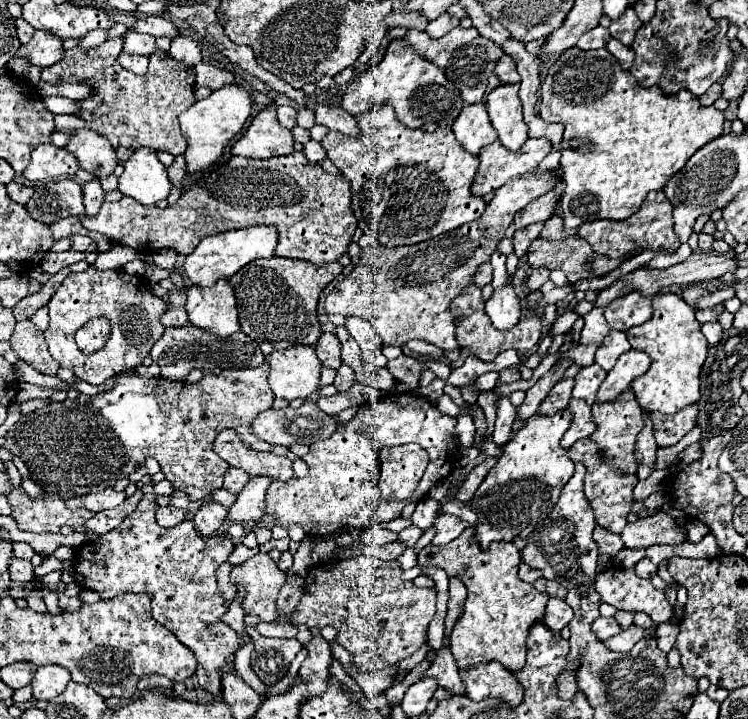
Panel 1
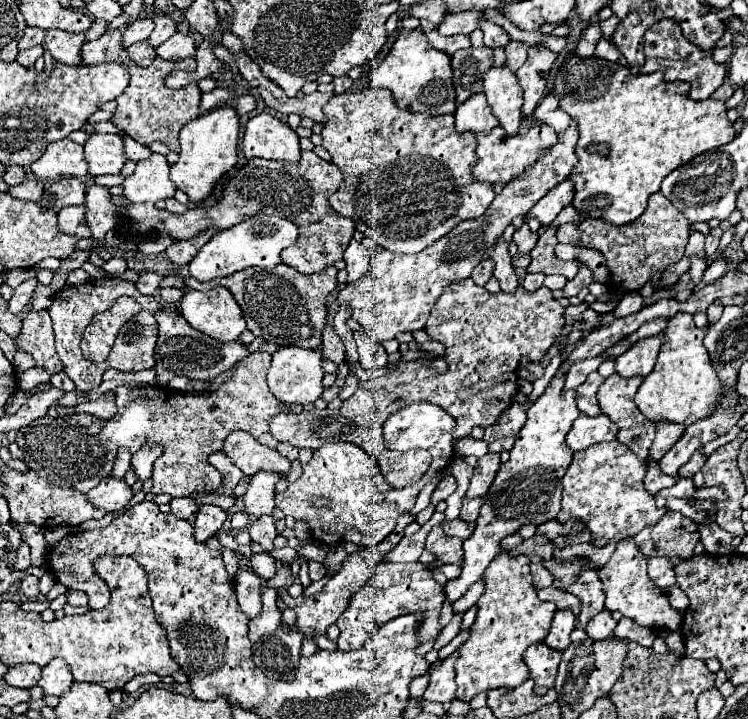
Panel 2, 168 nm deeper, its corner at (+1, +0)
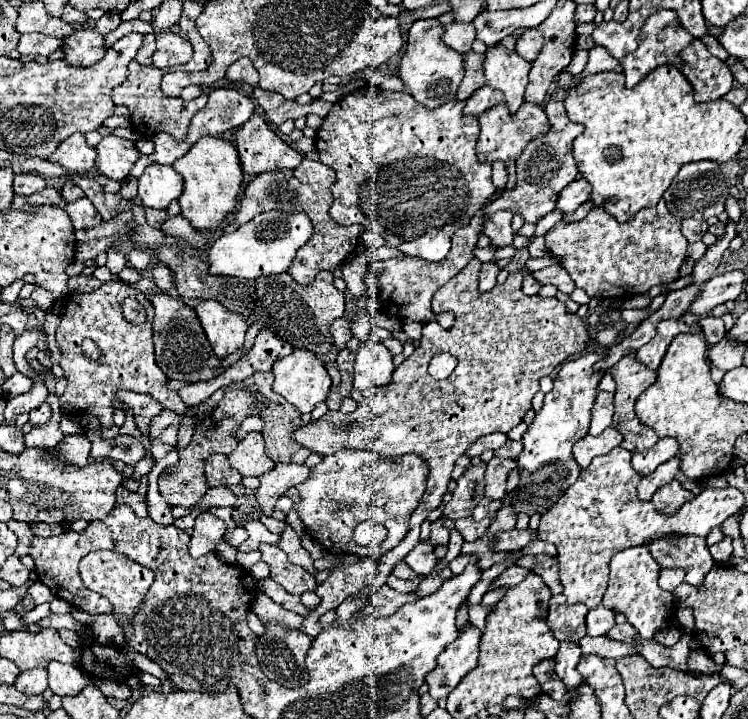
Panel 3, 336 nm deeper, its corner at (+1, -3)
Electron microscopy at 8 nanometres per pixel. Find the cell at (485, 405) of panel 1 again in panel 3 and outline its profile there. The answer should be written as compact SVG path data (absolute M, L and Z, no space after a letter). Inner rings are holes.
M428 542L416 544L404 558L404 562L416 572L416 574L428 574L436 566L438 558L434 556L434 548Z

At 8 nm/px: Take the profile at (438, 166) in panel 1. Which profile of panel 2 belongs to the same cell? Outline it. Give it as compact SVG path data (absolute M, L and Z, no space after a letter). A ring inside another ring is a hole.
M374 87L334 95L323 112L328 119L322 129L322 147L326 147L332 163L344 175L342 185L330 195L328 203L338 215L350 217L364 237L374 239L382 247L394 253L418 253L450 233L460 221L480 217L494 201L496 193L492 185L474 181L472 175L472 167L476 165L476 137L472 133L458 133L454 115L406 113L398 109L388 89Z

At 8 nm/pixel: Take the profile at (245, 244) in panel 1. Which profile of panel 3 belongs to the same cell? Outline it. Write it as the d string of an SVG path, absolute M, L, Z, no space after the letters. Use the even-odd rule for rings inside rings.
M278 210L262 212L238 230L220 236L208 248L208 272L212 276L238 276L238 278L258 278L264 274L286 272L296 250L306 244L312 236L312 224L306 214L284 214Z

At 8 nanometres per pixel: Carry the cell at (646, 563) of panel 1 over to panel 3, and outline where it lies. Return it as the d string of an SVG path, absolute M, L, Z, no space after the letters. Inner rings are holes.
M666 568L660 572L660 578L658 578L658 584L662 590L668 590L668 592L674 592L678 584L684 582L684 572L682 568Z

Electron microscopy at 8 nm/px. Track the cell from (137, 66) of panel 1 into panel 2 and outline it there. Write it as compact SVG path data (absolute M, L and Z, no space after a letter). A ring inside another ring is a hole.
M142 41L142 43L130 45L130 47L128 47L128 55L130 55L140 67L148 67L148 65L154 61L156 51L150 49L150 45L146 45L146 41Z

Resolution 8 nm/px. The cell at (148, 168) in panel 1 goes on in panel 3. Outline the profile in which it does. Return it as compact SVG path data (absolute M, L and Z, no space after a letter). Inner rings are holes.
M150 164L138 178L138 198L146 208L168 208L182 194L182 176L172 166Z

